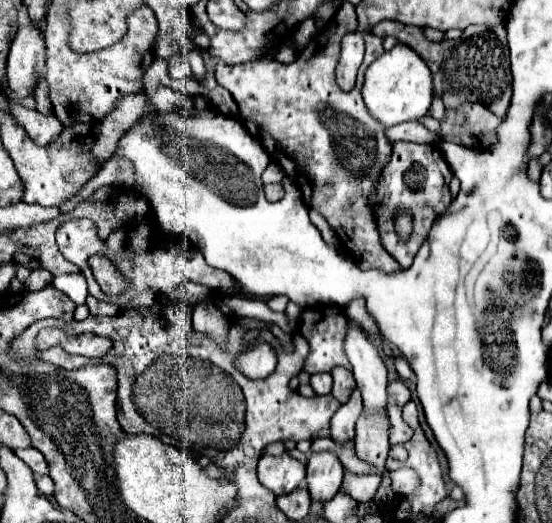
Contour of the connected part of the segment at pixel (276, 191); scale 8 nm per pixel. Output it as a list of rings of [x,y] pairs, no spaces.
[[[267,184],[267,186],[265,186],[265,196],[267,196],[269,202],[277,202],[277,200],[281,200],[281,198],[285,196],[285,188],[283,188],[283,184]]]

